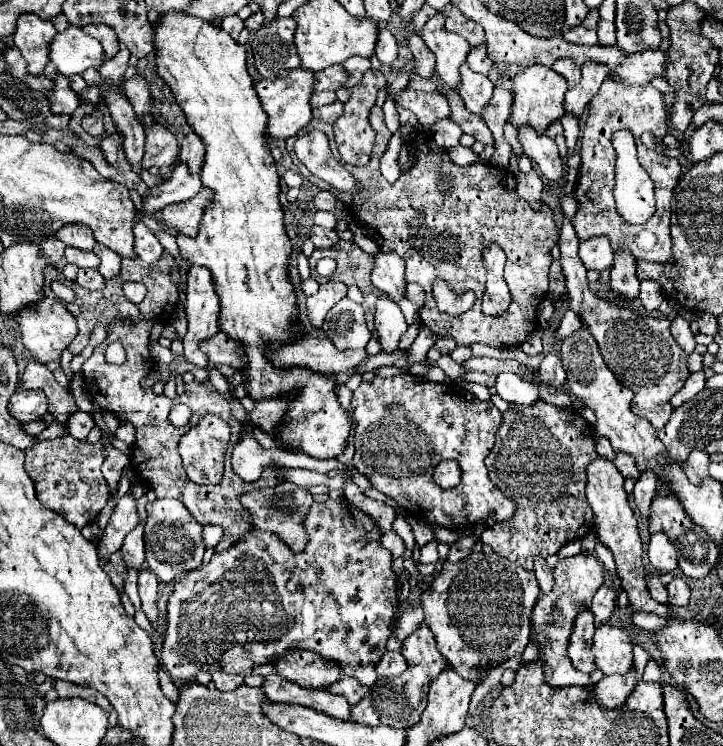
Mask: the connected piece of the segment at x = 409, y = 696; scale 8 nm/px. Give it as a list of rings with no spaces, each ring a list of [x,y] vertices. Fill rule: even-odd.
[[[419,625],[415,633],[411,633],[401,647],[401,653],[407,659],[407,671],[397,675],[397,677],[379,677],[369,693],[365,693],[365,697],[351,707],[351,715],[357,723],[365,723],[365,725],[391,725],[391,727],[399,727],[405,729],[409,727],[409,715],[411,715],[411,725],[417,723],[425,711],[427,705],[427,693],[429,693],[429,685],[433,679],[437,679],[437,675],[441,671],[445,671],[449,665],[445,661],[445,657],[439,653],[437,645],[435,645],[435,637],[431,633],[429,627]]]

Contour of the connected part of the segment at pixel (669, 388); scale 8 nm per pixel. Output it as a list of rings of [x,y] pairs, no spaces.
[[[563,219],[559,249],[561,249],[561,265],[567,279],[571,309],[575,309],[583,317],[583,325],[591,329],[595,341],[599,343],[599,349],[607,367],[613,371],[617,381],[635,393],[631,403],[633,413],[649,419],[653,427],[661,431],[673,411],[669,399],[683,387],[685,379],[689,377],[687,353],[671,337],[669,319],[645,317],[631,309],[621,309],[617,305],[611,305],[599,299],[589,289],[587,277],[585,277],[587,269],[585,265],[581,265],[581,259],[579,259],[579,237],[569,219]]]

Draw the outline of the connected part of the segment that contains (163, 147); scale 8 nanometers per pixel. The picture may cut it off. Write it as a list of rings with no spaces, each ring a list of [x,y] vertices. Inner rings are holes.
[[[153,123],[151,129],[145,129],[147,133],[147,145],[145,145],[145,157],[143,157],[143,167],[165,167],[173,165],[179,155],[179,141],[177,137],[159,123]]]

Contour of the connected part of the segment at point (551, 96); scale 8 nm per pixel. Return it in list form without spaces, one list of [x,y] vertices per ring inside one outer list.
[[[543,65],[527,67],[513,79],[513,109],[511,109],[509,123],[513,127],[529,125],[543,135],[543,131],[565,113],[563,111],[565,91],[567,91],[567,81],[551,67],[543,67]]]

